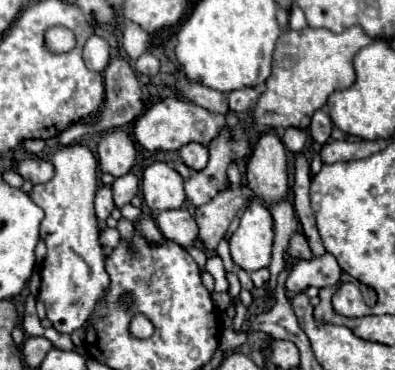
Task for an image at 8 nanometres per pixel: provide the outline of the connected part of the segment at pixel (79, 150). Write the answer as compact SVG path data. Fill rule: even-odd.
M70 144L52 156L56 174L52 182L34 186L30 192L32 202L44 210L40 238L48 254L42 262L40 300L46 306L48 320L58 332L74 332L82 328L96 302L108 290L108 272L104 268L104 248L98 242L98 220L94 214L94 194L98 190L96 156L86 144Z

